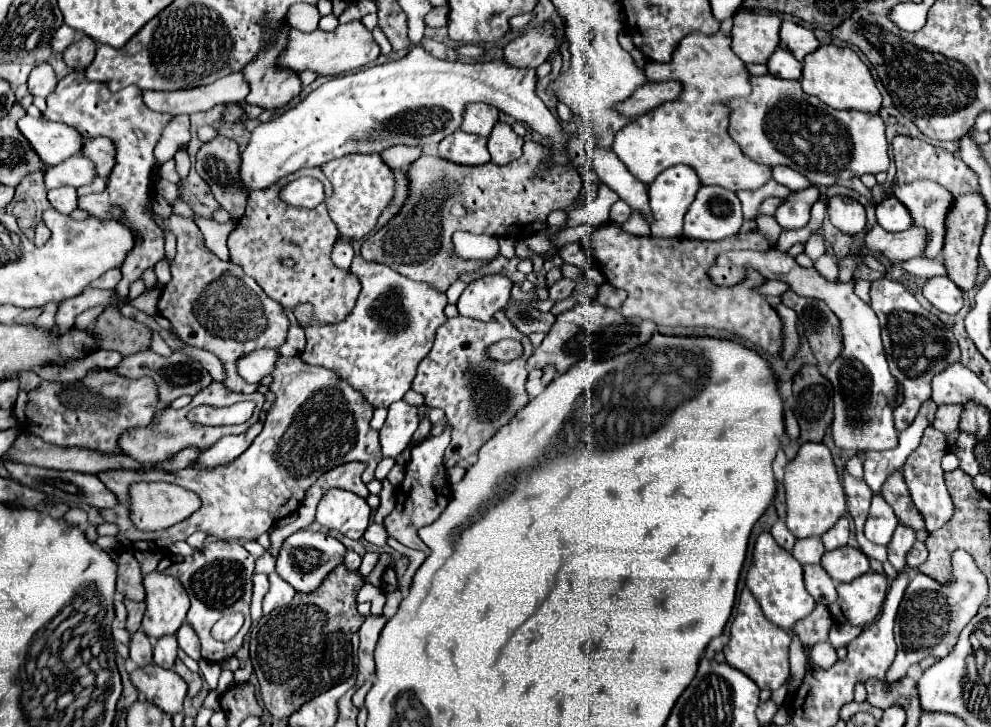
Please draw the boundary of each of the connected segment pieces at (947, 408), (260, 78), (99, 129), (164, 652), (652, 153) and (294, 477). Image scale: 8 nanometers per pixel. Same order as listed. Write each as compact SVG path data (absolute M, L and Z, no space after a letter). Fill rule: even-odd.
M940 405L933 420L933 428L943 432L943 434L953 434L959 430L959 414L961 414L960 405Z
M281 22L275 32L271 32L271 50L263 50L251 66L245 66L241 72L251 84L251 92L245 98L249 104L257 104L263 108L279 108L291 102L301 92L299 74L291 74L291 70L275 70L275 62L287 46L287 30L291 30L285 22Z
M73 72L59 80L55 94L47 98L47 110L43 114L47 120L63 122L67 126L77 128L85 138L107 136L115 142L117 148L117 164L109 176L109 184L101 194L89 194L78 198L78 208L91 212L91 216L99 220L109 220L109 206L119 206L123 210L123 222L133 230L141 232L143 240L135 242L135 248L127 254L121 272L123 280L117 284L117 296L127 298L131 282L139 280L145 268L155 266L163 258L163 244L165 236L159 226L151 220L145 212L145 206L151 204L151 174L155 170L155 156L153 148L159 142L163 128L173 120L171 114L159 114L147 110L141 100L141 90L137 86L127 86L119 92L107 90L103 82L91 82L85 78L83 72Z
M175 636L159 638L153 648L153 662L163 668L173 668L175 658L177 658L177 638Z
M689 34L675 48L671 62L647 62L643 72L647 78L679 80L685 90L675 102L667 102L639 116L615 134L613 152L635 178L643 184L651 184L659 172L675 164L689 164L697 170L703 184L715 184L727 190L757 190L771 180L771 168L747 158L727 134L729 110L723 102L751 94L749 74L743 60L731 50L729 34Z
M281 356L271 374L269 390L275 394L275 402L267 412L263 432L253 440L253 444L227 466L207 468L187 468L177 474L169 472L129 472L111 470L99 472L97 478L117 496L117 506L99 510L103 520L119 528L117 542L125 548L147 552L157 548L167 548L179 540L187 540L193 532L207 532L221 540L257 540L267 532L277 520L293 514L305 496L305 490L327 470L347 462L365 462L363 482L369 484L375 478L375 468L381 462L379 432L369 426L373 416L373 406L347 382L339 380L327 368L309 366L301 362L299 356ZM139 480L163 480L183 486L195 492L201 500L201 508L171 528L139 534L139 530L129 522L129 484Z

